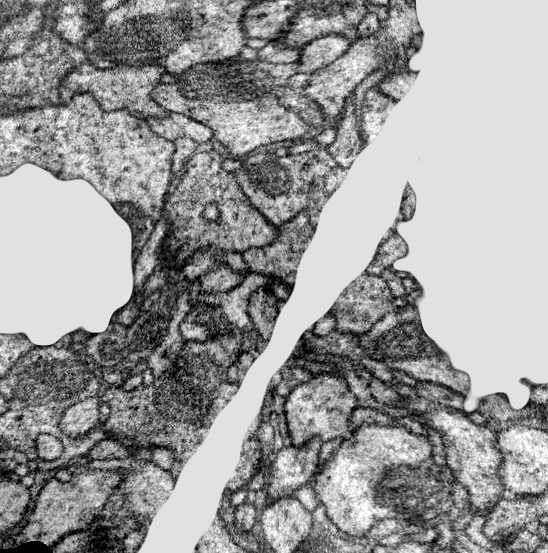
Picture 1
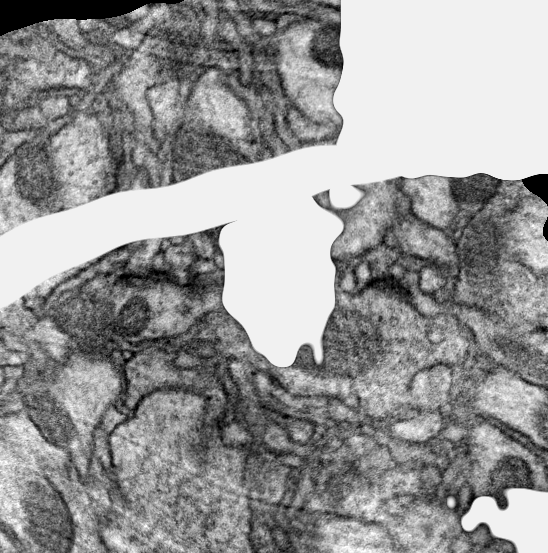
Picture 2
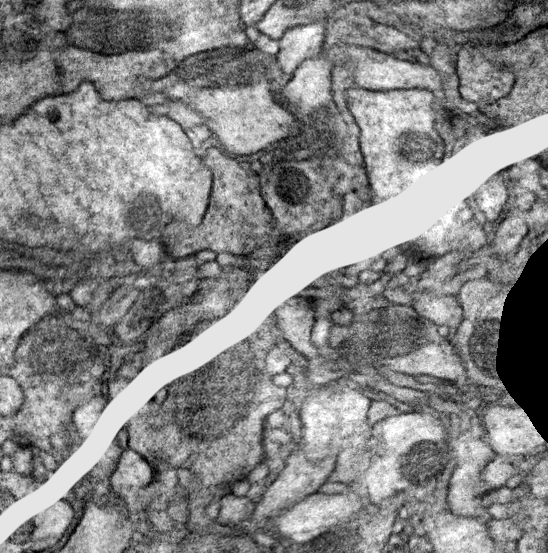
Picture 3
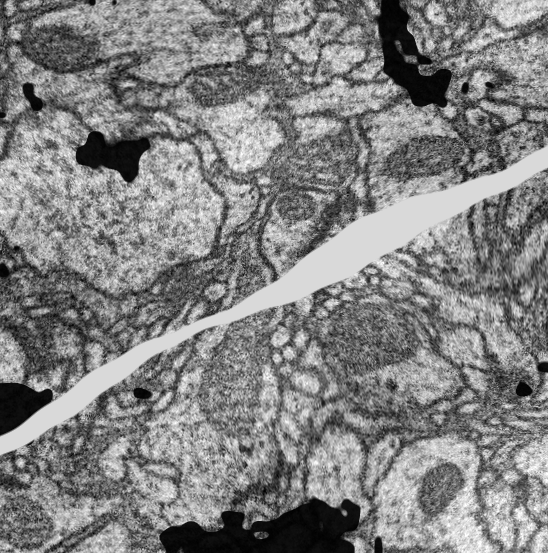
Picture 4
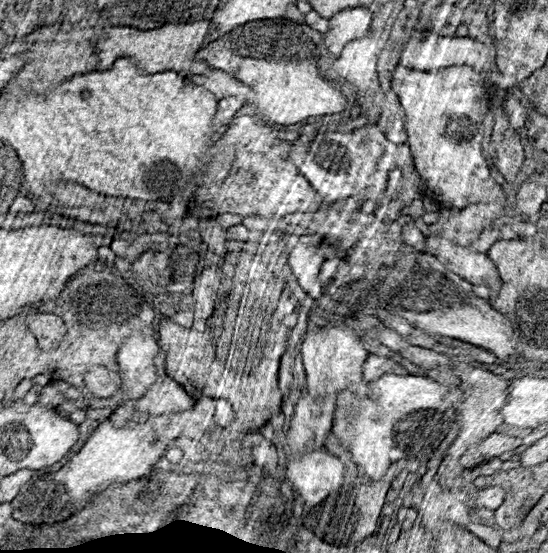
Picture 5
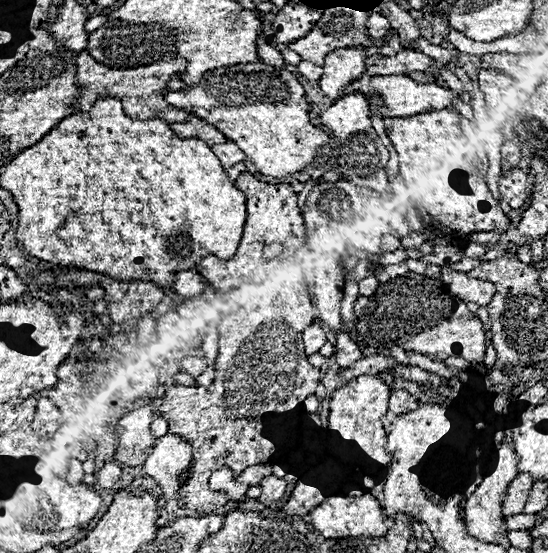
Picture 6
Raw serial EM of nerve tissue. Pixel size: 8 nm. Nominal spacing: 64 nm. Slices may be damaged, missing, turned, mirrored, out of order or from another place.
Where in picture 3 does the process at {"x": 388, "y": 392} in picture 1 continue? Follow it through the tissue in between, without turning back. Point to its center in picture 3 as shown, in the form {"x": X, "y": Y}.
{"x": 374, "y": 382}

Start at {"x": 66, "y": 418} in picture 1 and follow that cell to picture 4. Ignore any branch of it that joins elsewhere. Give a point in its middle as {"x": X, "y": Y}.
{"x": 111, "y": 461}

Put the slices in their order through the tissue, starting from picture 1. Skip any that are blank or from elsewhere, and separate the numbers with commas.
1, 5, 3, 6, 2, 4

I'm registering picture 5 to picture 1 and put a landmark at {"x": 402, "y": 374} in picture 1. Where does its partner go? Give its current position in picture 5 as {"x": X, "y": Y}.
{"x": 423, "y": 328}

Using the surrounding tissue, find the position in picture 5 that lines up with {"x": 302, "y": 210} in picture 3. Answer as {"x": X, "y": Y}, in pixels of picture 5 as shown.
{"x": 344, "y": 180}

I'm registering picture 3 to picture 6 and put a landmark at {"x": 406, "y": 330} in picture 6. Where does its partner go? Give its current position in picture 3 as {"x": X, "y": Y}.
{"x": 382, "y": 355}

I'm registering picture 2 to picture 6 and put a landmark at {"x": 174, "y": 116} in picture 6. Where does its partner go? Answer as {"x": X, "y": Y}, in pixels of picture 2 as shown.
{"x": 96, "y": 463}

